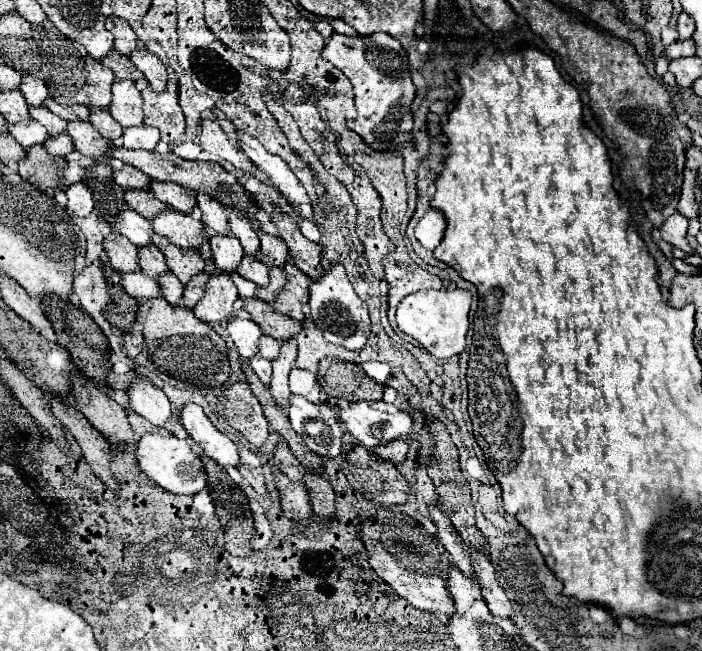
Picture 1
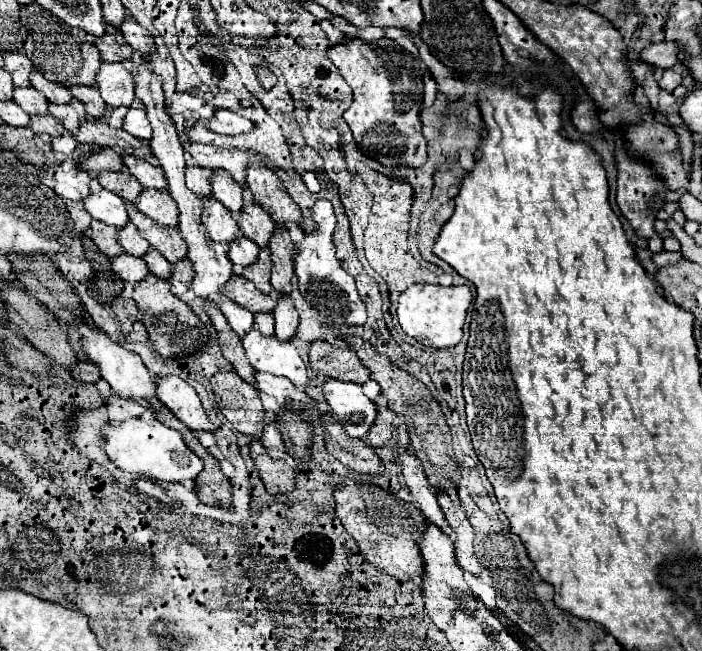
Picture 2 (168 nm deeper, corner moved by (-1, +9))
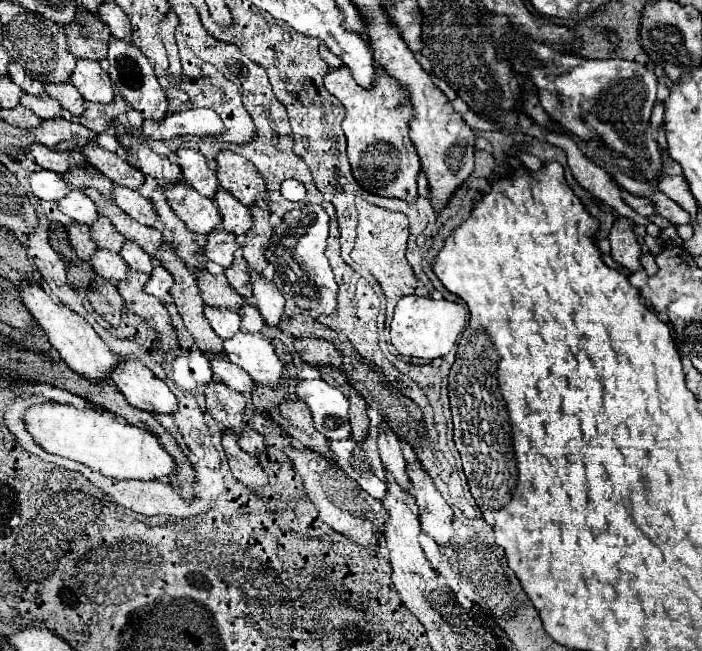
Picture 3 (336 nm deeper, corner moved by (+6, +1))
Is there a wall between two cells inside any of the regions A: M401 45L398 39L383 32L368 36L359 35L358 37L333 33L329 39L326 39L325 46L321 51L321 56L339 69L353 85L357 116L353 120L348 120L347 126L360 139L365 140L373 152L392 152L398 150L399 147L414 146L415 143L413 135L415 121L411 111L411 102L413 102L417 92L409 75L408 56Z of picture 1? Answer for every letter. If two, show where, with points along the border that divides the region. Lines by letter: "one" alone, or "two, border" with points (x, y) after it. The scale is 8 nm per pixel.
A: one

